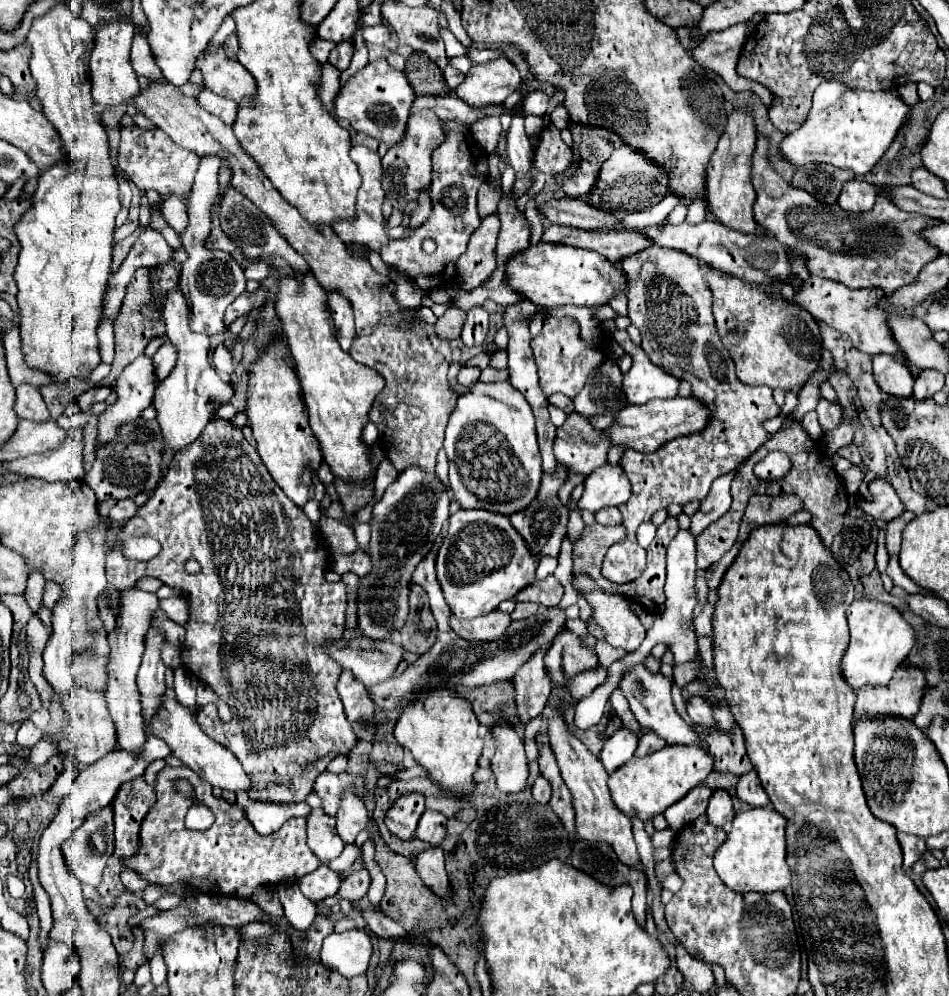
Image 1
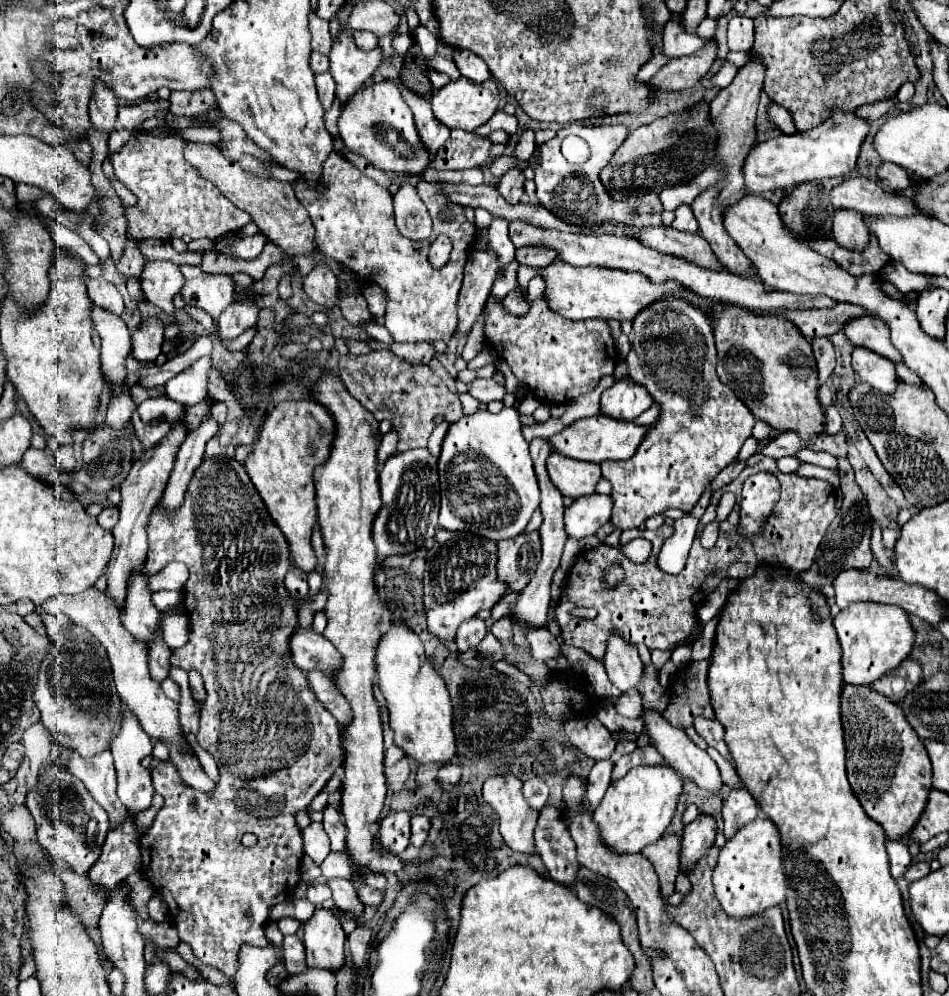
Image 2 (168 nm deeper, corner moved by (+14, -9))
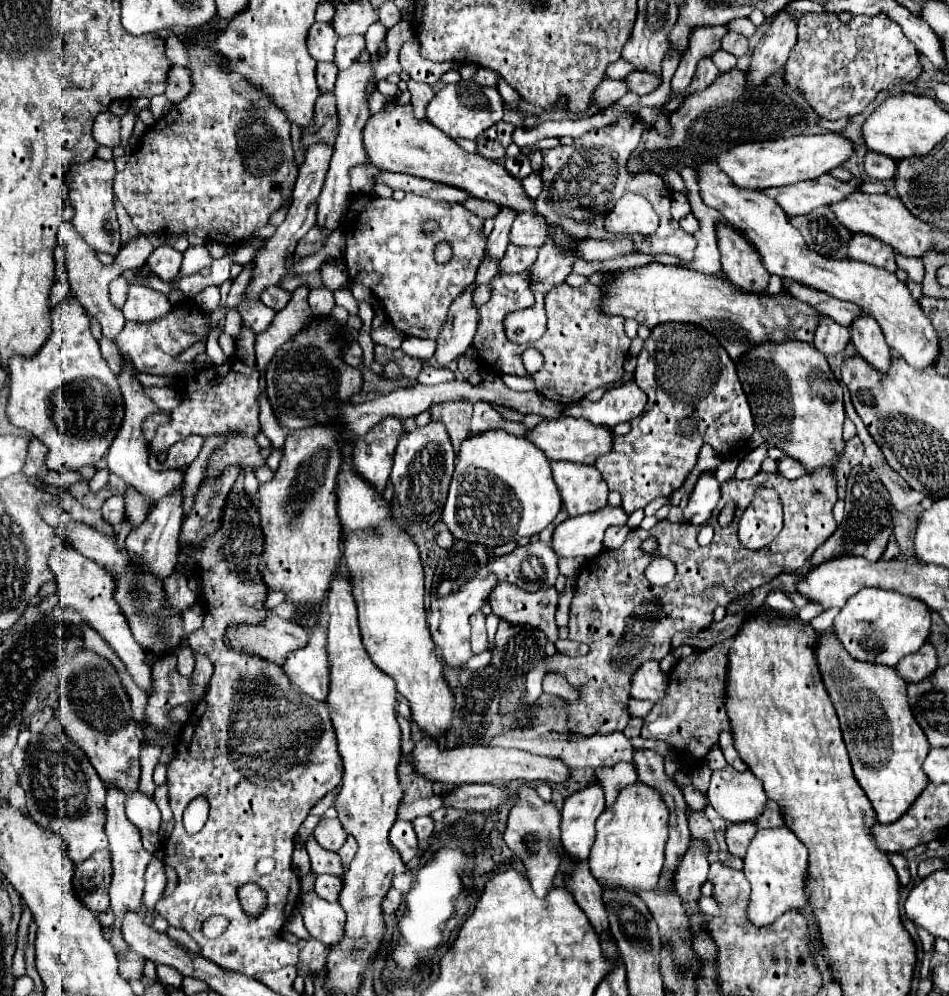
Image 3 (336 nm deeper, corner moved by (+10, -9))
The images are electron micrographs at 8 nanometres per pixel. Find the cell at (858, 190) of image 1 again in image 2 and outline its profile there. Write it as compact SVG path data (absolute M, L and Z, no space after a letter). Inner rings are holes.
M836 210L834 216L834 230L832 236L838 246L854 252L864 252L864 248L870 242L870 234L866 230L866 224L862 222L862 214L852 210Z

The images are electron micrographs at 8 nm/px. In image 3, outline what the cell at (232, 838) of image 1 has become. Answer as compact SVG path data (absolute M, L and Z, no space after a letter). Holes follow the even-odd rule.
M234 486L228 494L228 502L222 510L222 526L210 538L206 538L206 542L200 542L194 548L190 548L190 544L180 544L180 556L194 558L198 566L198 578L202 580L198 602L204 608L204 624L190 634L188 644L192 650L198 650L212 660L214 674L204 698L194 706L194 716L190 716L190 720L182 728L176 752L178 768L166 768L166 786L170 808L174 812L174 830L170 836L166 836L162 852L164 866L176 870L178 874L178 888L174 894L170 894L170 898L156 904L156 912L166 918L170 926L186 930L192 940L202 946L202 956L226 970L242 972L246 976L254 976L260 970L280 970L284 966L298 964L298 946L288 944L280 936L286 918L292 914L300 898L300 876L296 870L292 870L292 852L296 844L294 836L308 816L310 808L340 784L344 772L340 754L336 750L336 734L328 710L312 710L318 706L318 702L298 694L276 664L262 662L262 658L250 658L248 654L230 650L230 646L224 644L224 634L230 626L264 622L268 614L264 602L270 590L266 590L266 582L262 582L262 572L258 570L262 544L264 538L258 508L254 506L252 496L248 496L246 490L238 490L238 486ZM200 794L204 794L210 802L210 816L202 832L188 834L182 826L182 812L188 802ZM264 856L276 860L276 868L270 874L256 872L256 862ZM246 882L260 884L268 894L268 906L256 920L248 918L238 904L236 890ZM212 914L228 916L230 926L220 938L208 942L202 936L200 928L202 922Z

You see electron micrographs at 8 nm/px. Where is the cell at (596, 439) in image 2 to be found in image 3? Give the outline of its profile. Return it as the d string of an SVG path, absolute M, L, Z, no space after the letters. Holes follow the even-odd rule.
M556 418L556 420L544 420L540 426L536 426L526 436L536 448L540 448L546 458L550 460L570 460L578 464L594 464L602 454L610 452L610 446L614 446L614 432L606 426L594 426L592 422L586 422L582 418Z

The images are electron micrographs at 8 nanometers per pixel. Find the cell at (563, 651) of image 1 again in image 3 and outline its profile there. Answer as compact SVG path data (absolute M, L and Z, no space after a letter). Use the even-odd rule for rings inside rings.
M498 582L488 598L492 612L514 626L530 626L532 630L542 630L548 642L558 640L558 626L554 622L558 594L554 586L526 592L518 586Z

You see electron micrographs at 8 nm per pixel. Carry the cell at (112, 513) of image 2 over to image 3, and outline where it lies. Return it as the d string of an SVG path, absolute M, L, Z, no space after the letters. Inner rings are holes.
M116 494L116 496L112 496L112 498L108 498L104 502L102 518L112 526L116 526L116 524L120 524L124 520L124 500L122 500L120 494Z

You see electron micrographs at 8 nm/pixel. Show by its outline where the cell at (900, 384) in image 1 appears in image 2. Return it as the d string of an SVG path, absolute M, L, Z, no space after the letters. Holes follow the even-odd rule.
M854 348L852 368L860 380L866 380L882 394L892 394L896 390L896 370L894 362L888 358L866 348Z

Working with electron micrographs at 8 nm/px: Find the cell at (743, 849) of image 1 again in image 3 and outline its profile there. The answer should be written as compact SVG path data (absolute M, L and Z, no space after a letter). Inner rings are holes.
M786 826L764 828L756 832L744 856L744 874L752 886L752 894L748 900L748 918L754 926L768 926L786 910L790 908L798 910L806 904L804 894L806 862L808 862L806 846Z

